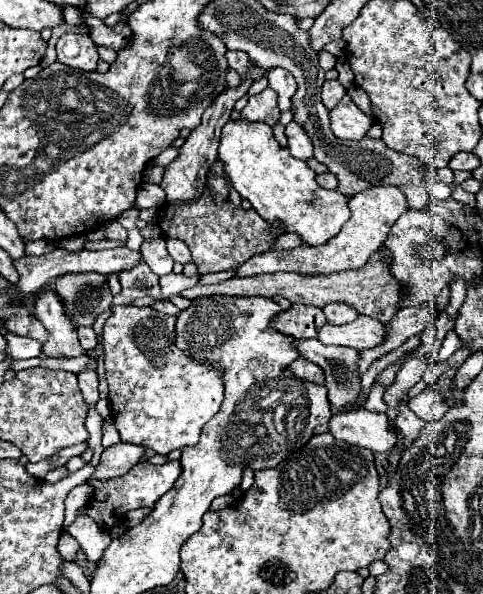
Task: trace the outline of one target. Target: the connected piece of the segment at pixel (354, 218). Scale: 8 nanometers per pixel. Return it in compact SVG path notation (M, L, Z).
M379 185L369 187L355 197L349 199L349 211L351 217L325 245L309 247L301 245L295 249L279 249L279 251L267 251L251 257L245 265L241 265L235 271L235 277L247 277L247 275L259 275L259 273L275 273L275 271L295 271L303 275L319 275L319 273L335 273L343 269L361 269L369 263L369 257L379 251L383 241L387 239L393 223L409 209L405 195L395 185Z

